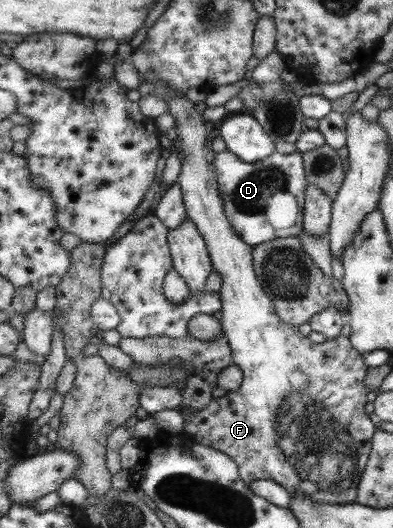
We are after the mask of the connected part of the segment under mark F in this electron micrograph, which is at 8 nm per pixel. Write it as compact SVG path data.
M169 95L165 103L167 114L175 122L176 139L181 146L179 151L184 156L176 182L182 191L186 218L195 225L205 243L212 271L219 274L220 288L217 292L220 297L221 331L230 349L231 364L242 374L242 382L236 390L210 399L197 411L181 408L181 433L202 446L228 454L239 466L239 476L246 483L265 478L278 483L291 497L301 496L322 504L355 502L358 483L371 451L371 435L376 432L367 413L363 411L363 405L367 403L364 385L364 378L368 376L367 363L345 336L338 335L315 345L307 336L299 335L297 327L291 327L291 324L278 318L272 300L259 284L252 268L252 247L235 235L224 214L213 167L214 152L207 139L202 115L197 113L195 104L187 101L184 95Z

